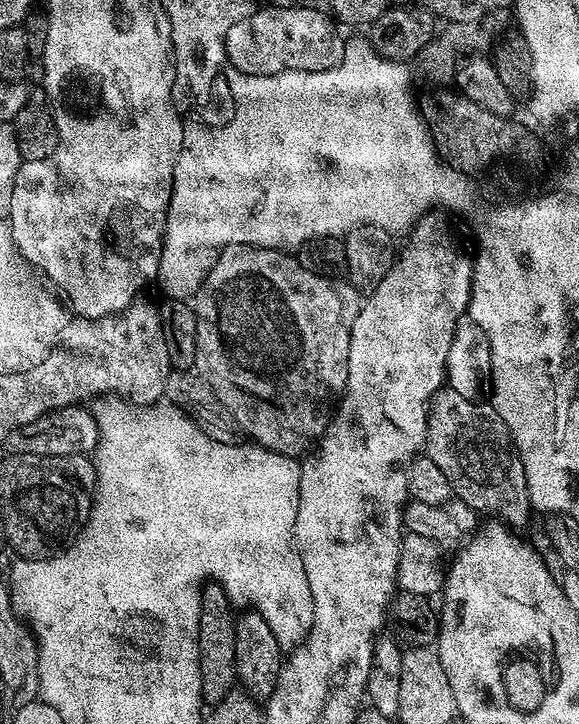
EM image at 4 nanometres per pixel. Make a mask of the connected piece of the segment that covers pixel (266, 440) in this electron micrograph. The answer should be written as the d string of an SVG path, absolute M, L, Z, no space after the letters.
M231 244L223 248L213 259L212 268L206 274L206 278L199 281L198 287L200 287L200 293L197 294L196 300L194 299L196 321L198 322L196 368L207 391L215 396L219 404L224 407L225 413L237 429L243 435L244 432L248 435L245 437L249 441L255 442L267 451L277 452L283 456L303 457L324 435L324 431L328 428L328 421L332 419L334 409L344 395L344 387L348 381L350 338L356 315L359 314L362 307L361 293L347 279L319 276L306 270L306 266L302 266L299 259L287 251L278 248L259 248L253 244Z

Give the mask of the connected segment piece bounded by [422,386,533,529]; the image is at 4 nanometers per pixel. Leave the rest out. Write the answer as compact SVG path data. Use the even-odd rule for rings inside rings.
M451 386L440 388L428 405L427 428L423 434L423 451L446 474L446 482L450 482L455 499L477 508L480 512L497 512L499 519L513 529L524 528L528 524L528 512L533 511L528 500L528 487L524 467L516 449L512 447L512 435L508 427L498 418L493 411L491 403L480 404L476 400L458 394Z

